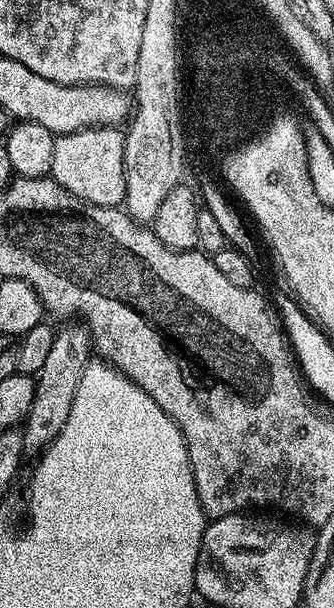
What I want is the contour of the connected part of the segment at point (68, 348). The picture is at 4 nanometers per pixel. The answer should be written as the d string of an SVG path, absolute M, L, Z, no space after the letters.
M73 321L66 322L61 328L58 326L54 330L51 350L44 361L43 369L35 376L35 393L31 409L20 428L26 456L36 456L49 447L55 441L55 437L59 437L63 425L67 425L67 413L71 413L71 401L75 401L79 377L83 377L83 369L89 362L91 340L88 334Z

